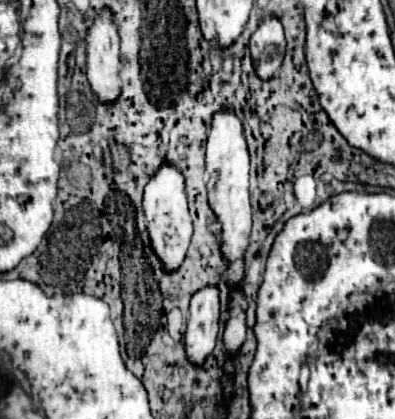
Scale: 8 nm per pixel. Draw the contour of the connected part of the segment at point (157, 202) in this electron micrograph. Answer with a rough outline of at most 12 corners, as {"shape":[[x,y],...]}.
{"shape":[[163,164],[145,186],[149,242],[165,274],[193,234],[185,180]]}

